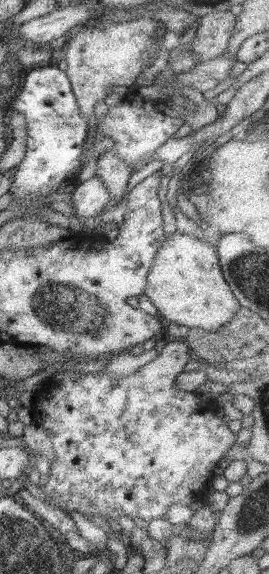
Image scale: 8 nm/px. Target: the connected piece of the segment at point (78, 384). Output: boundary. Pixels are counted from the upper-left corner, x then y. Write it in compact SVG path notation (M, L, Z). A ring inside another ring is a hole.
M168 340L167 345L162 352L148 364L142 365L136 372L130 373L128 376L111 377L102 371L97 373L86 373L80 378L75 378L63 384L56 383L50 388L50 396L48 399L36 400L32 403L32 416L34 420L40 422L40 426L47 432L52 441L52 448L55 451L55 458L50 465L48 476L40 479L40 488L48 498L46 502L52 500L58 505L58 509L68 514L72 511L78 511L82 515L98 515L105 521L116 521L122 516L128 516L133 520L142 518L145 524L149 524L155 518L165 518L168 509L173 504L190 505L190 503L198 502L206 488L209 491L211 481L214 478L214 467L224 458L227 450L236 443L236 433L232 432L227 425L227 421L219 418L216 413L204 411L201 409L196 412L190 412L190 402L205 402L196 392L188 392L184 390L176 390L174 388L175 378L184 370L184 366L194 358L191 348L184 340L172 341Z

